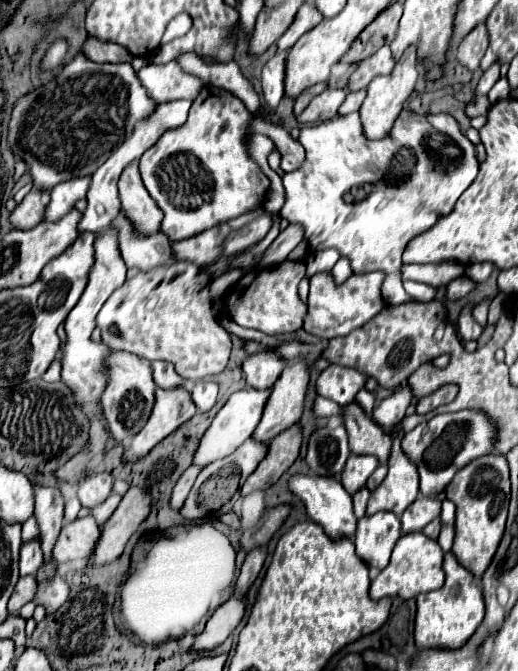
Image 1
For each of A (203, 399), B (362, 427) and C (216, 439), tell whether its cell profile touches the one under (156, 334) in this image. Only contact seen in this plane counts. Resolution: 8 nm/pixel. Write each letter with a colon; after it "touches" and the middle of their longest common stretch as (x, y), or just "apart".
A: touches (200, 380)
B: apart
C: apart

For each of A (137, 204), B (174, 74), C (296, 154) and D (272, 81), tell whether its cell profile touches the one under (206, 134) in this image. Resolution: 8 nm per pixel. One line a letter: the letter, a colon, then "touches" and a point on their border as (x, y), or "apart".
A: touches (150, 195)
B: touches (198, 93)
C: touches (249, 122)
D: apart

